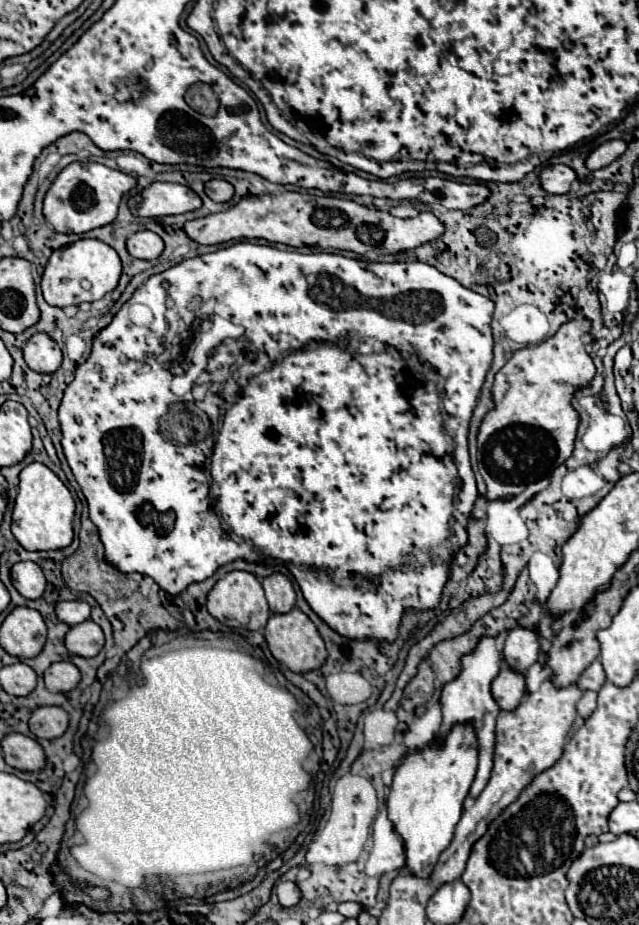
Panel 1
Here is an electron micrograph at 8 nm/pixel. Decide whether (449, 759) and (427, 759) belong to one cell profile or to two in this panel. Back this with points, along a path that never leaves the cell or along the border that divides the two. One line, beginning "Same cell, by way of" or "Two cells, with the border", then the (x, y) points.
Same cell, by way of (437, 759)

